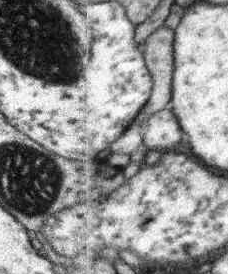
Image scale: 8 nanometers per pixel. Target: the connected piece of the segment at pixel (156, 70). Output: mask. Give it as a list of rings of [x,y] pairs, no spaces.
[[[164,25],[149,35],[143,44],[146,63],[153,74],[154,87],[149,103],[145,106],[148,113],[154,114],[171,102],[174,80],[174,41],[175,30]]]

